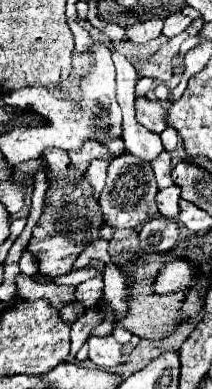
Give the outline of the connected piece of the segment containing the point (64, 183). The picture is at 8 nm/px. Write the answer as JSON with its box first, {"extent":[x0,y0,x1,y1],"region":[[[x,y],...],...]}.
{"extent":[27,150,105,276],"region":[[[61,150],[45,152],[45,158],[51,170],[51,178],[45,194],[43,214],[37,226],[33,228],[27,250],[35,256],[39,272],[47,276],[59,276],[71,272],[81,250],[101,238],[99,230],[105,224],[105,218],[99,202],[93,198],[93,188],[89,186],[85,174],[82,175],[70,166],[71,161],[67,152]]]}

